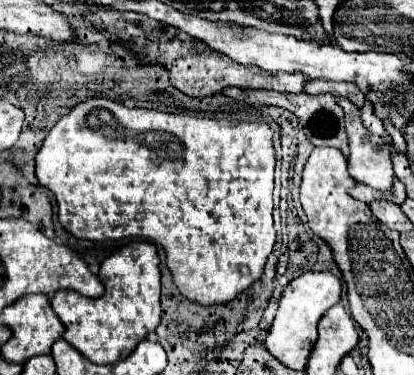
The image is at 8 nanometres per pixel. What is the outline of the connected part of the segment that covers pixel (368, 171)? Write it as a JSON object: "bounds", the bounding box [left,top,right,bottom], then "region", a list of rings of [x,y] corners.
{"bounds":[337,97,393,191],"region":[[[339,97],[337,103],[341,105],[341,109],[345,111],[345,125],[347,125],[347,139],[349,139],[349,157],[347,157],[347,165],[349,165],[349,175],[359,181],[359,183],[365,183],[373,189],[379,189],[379,191],[389,191],[393,187],[393,163],[391,163],[391,153],[389,153],[389,147],[385,145],[385,141],[377,135],[371,135],[365,127],[363,127],[363,121],[361,121],[361,111],[359,107],[355,107],[349,99],[343,99]]]}

